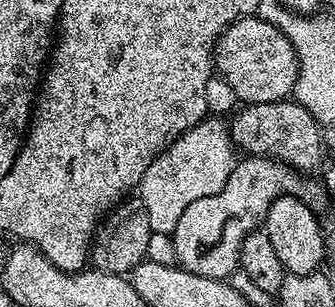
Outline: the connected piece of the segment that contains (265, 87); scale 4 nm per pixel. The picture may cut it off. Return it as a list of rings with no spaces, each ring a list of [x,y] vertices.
[[[260,17],[237,19],[217,40],[215,71],[225,78],[242,104],[280,103],[288,100],[297,84],[297,54],[291,41],[275,25]]]

